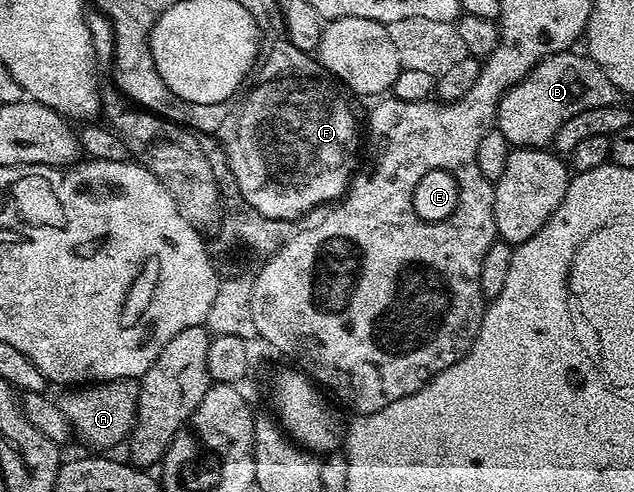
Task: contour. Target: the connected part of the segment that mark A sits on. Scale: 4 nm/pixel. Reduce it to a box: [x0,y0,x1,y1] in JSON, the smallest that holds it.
[58,378,140,452]

